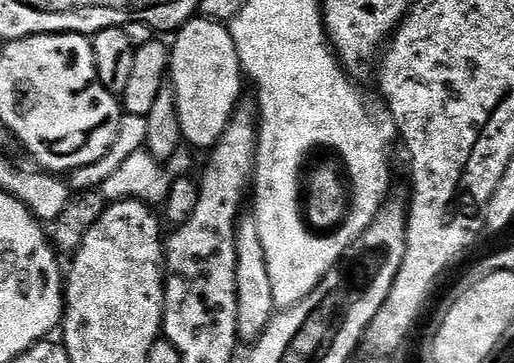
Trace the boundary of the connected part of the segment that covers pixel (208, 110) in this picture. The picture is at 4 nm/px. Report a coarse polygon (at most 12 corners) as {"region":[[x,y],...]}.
{"region":[[225,23],[177,29],[168,76],[182,138],[209,150],[243,99]]}

